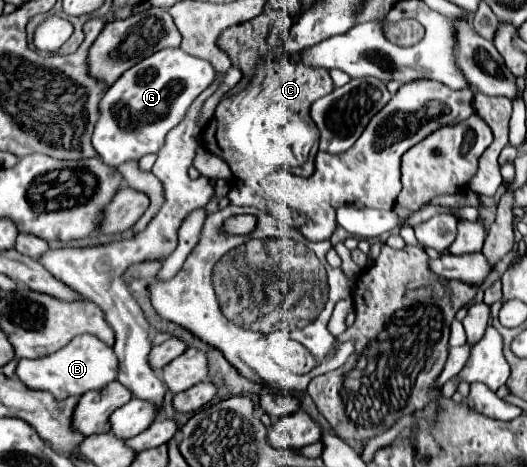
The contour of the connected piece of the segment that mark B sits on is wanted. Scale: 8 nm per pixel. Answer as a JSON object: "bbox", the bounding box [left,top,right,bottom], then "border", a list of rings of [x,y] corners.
{"bbox":[16,334,118,400],"border":[[[78,334],[58,352],[36,360],[20,358],[16,366],[16,376],[30,390],[46,390],[56,400],[66,400],[70,396],[82,396],[90,390],[102,390],[106,384],[114,382],[118,376],[118,358],[114,356],[114,350],[102,344],[102,340],[98,340],[96,336]]]}

